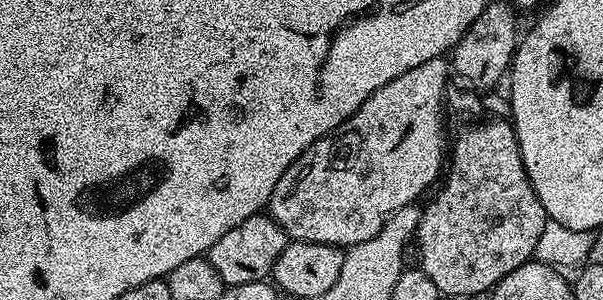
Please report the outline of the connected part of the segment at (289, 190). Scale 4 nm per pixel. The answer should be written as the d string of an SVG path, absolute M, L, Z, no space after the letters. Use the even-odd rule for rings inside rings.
M445 57L433 58L408 68L404 76L396 76L384 88L372 92L347 122L311 144L280 176L270 197L269 217L295 242L349 248L376 236L398 209L417 203L438 173L439 178L443 173L442 116L451 78L451 63Z

